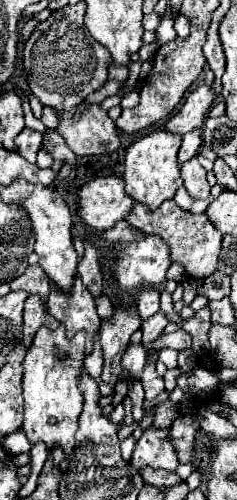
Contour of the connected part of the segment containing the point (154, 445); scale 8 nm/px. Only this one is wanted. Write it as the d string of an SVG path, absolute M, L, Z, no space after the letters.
M149 426L137 440L137 448L131 458L131 466L153 466L173 472L179 466L177 454L169 442L169 430L157 430Z

